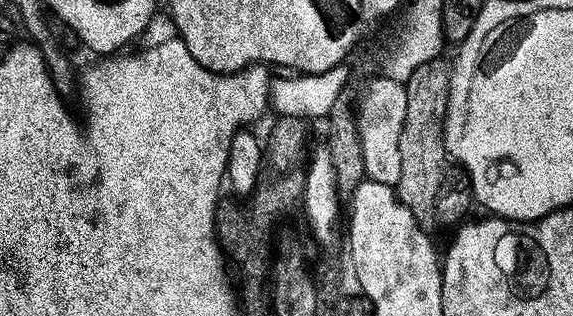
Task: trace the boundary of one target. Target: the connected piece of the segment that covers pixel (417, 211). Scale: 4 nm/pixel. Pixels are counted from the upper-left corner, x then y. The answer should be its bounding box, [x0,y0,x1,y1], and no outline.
[395,57,472,233]

